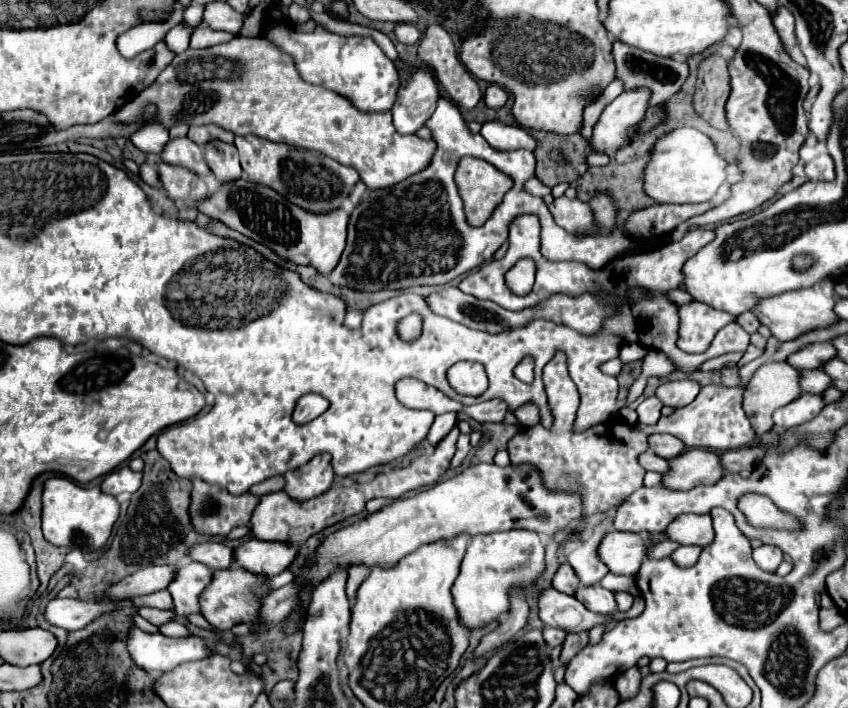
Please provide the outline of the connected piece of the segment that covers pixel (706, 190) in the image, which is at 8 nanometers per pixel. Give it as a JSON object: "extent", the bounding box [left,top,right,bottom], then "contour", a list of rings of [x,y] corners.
{"extent":[645,129,727,203],"contour":[[[677,129],[661,137],[645,169],[645,191],[657,203],[703,203],[709,201],[727,179],[727,161],[717,153],[709,135],[697,129]]]}

